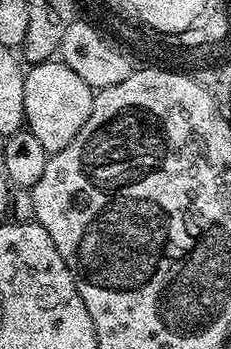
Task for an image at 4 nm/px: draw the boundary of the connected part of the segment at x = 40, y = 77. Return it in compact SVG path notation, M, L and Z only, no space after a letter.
M63 60L37 62L27 67L24 75L25 108L24 120L26 129L34 135L51 156L57 154L78 132L82 132L82 124L86 124L86 116L90 116L90 108L94 91L91 86L74 72Z

